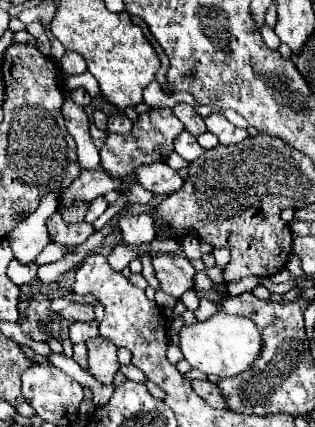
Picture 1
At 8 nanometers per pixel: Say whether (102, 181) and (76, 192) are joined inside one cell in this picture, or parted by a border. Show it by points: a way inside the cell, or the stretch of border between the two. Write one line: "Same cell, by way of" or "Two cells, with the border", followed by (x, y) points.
Same cell, by way of (77, 192)

